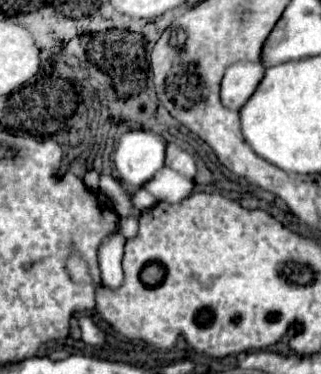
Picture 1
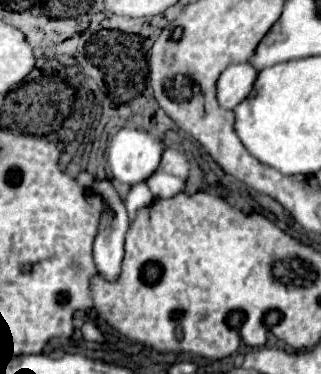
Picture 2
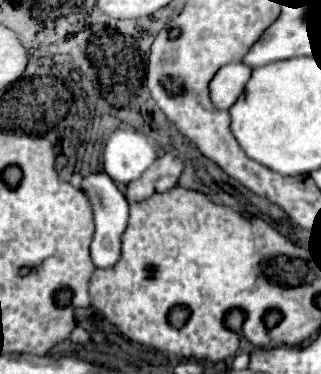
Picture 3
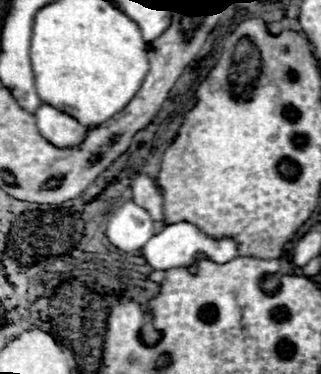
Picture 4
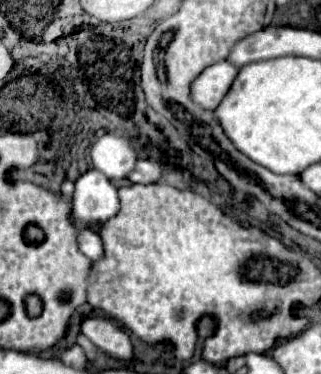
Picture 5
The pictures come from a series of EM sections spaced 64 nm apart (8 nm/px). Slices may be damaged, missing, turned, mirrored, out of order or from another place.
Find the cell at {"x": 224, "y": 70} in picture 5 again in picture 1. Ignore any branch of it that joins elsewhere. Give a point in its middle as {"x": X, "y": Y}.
{"x": 241, "y": 79}

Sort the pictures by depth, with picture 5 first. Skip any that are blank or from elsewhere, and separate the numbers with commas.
5, 4, 3, 2, 1

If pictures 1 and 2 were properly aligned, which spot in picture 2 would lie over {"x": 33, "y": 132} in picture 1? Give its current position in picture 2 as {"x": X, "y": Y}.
{"x": 33, "y": 131}

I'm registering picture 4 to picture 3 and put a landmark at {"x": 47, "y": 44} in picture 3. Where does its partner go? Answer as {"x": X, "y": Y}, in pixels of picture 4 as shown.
{"x": 18, "y": 301}

